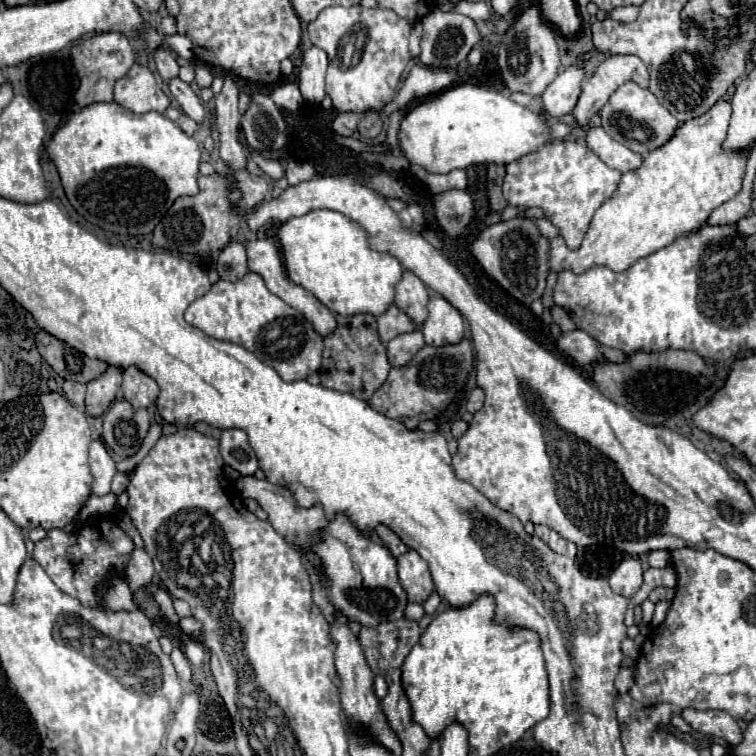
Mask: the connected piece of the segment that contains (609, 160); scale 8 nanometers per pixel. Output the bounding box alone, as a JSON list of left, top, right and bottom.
[587,128,641,172]

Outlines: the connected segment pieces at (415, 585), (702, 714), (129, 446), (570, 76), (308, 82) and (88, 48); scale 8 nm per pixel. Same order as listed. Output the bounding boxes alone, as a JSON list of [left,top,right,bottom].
[[397,550,435,604],[681,708,743,746],[103,400,151,456],[543,66,585,118],[297,46,327,104],[71,32,135,106]]

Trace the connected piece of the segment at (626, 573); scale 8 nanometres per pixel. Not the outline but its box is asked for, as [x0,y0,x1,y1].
[609,558,643,598]

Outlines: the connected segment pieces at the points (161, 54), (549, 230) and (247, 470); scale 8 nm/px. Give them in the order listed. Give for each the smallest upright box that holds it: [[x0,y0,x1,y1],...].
[[155,48,179,82],[535,218,558,240],[221,430,257,476]]

